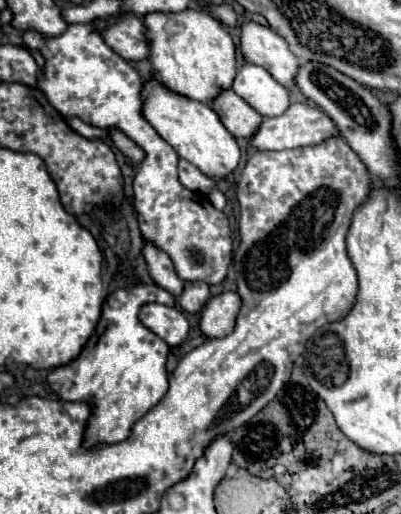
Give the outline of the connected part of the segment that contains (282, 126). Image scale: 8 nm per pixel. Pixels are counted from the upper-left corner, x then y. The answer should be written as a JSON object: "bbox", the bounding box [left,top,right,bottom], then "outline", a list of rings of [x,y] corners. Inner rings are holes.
{"bbox":[249,103,337,151],"outline":[[[293,103],[283,115],[265,117],[261,127],[249,139],[249,143],[259,151],[263,151],[263,149],[293,149],[293,147],[305,147],[305,145],[321,143],[333,135],[337,135],[337,129],[335,129],[333,121],[321,109],[303,105],[303,103]]]}

